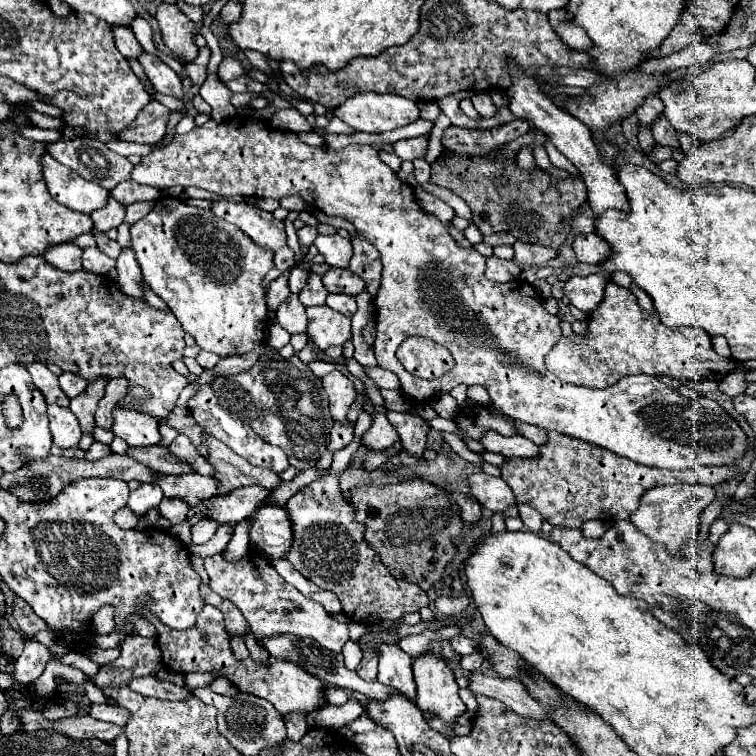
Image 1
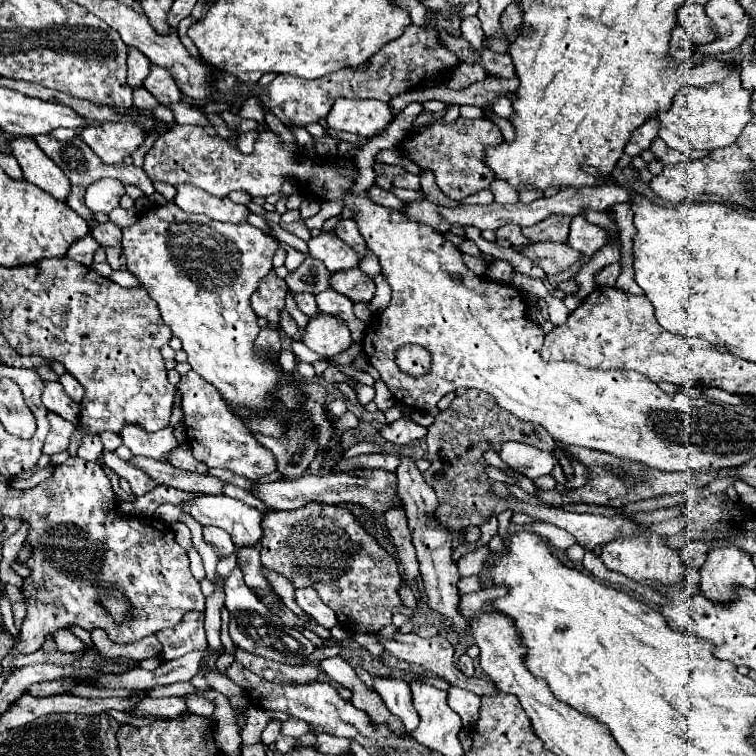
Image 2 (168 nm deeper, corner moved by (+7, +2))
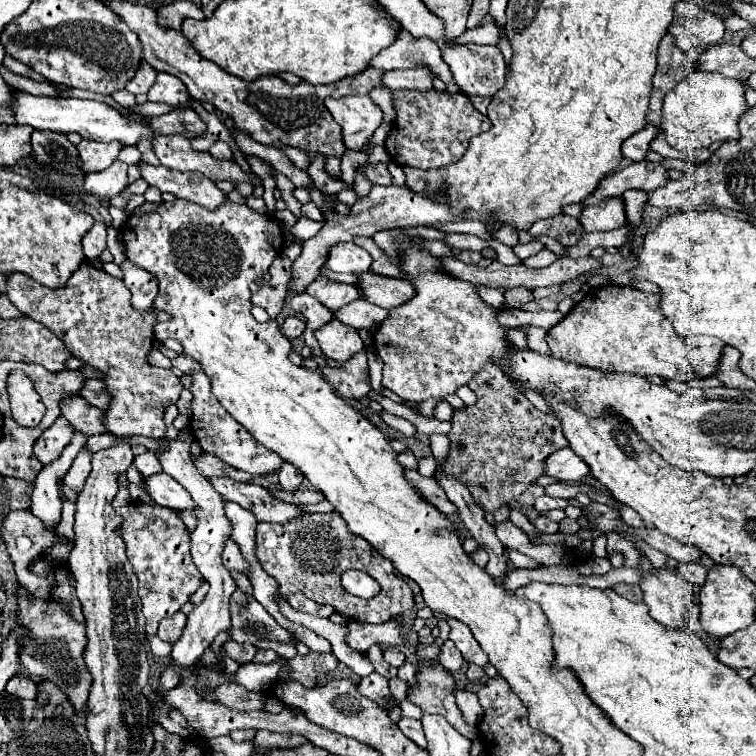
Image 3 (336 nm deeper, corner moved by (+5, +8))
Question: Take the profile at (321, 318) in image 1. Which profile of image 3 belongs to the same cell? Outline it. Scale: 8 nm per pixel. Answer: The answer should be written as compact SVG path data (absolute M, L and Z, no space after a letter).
M333 319L331 323L327 323L319 331L315 331L315 337L319 341L321 351L329 359L335 359L339 363L349 361L353 355L357 355L365 347L359 333L353 327L343 325L337 319Z

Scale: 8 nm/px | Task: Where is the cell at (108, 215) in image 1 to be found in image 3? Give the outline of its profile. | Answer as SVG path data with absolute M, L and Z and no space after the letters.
M117 159L111 167L99 171L99 173L87 175L83 187L87 193L99 195L103 199L111 199L127 187L127 165Z

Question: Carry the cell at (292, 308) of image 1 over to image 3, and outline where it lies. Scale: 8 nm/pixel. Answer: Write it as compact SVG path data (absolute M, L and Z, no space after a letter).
M295 315L287 317L287 319L283 321L283 325L281 325L283 335L289 337L289 339L297 339L297 337L301 337L303 329L305 329L305 323L303 323L299 317L295 317Z

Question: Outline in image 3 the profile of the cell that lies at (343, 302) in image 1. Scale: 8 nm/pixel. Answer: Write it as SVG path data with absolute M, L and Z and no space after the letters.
M323 273L315 279L315 283L311 283L307 293L313 295L317 301L321 301L333 313L359 297L359 289L355 285L345 285L345 283L331 281Z

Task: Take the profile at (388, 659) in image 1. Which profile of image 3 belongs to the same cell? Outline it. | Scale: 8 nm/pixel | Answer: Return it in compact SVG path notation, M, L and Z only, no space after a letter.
M401 717L401 721L399 721L399 729L405 733L405 737L409 737L409 739L411 739L413 743L417 743L421 749L427 749L427 739L425 739L425 735L423 735L421 721Z

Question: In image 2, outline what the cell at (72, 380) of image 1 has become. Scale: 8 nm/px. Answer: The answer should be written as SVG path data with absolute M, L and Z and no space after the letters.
M65 373L65 375L59 377L59 383L63 385L65 393L67 393L73 401L81 403L81 399L83 399L83 387L79 385L79 381L75 381L75 377L71 377L69 373Z

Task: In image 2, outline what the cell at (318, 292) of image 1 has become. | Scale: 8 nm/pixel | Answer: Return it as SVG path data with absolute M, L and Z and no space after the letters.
M297 293L297 295L295 295L295 301L297 301L299 309L301 309L307 317L315 317L315 315L319 313L313 293Z

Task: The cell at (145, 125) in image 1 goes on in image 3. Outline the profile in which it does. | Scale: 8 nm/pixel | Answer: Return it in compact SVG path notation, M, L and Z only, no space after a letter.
M81 141L77 145L77 151L79 151L79 159L81 159L81 165L83 167L83 173L97 173L97 171L103 171L107 169L119 155L121 151L121 143L97 143L97 141Z

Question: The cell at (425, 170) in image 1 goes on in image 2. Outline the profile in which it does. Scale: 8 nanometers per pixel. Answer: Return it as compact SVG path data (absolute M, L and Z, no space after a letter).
M405 171L403 175L399 175L399 177L395 177L393 179L393 185L395 187L405 187L405 189L419 189L419 175L413 175L413 173L409 173L409 171Z

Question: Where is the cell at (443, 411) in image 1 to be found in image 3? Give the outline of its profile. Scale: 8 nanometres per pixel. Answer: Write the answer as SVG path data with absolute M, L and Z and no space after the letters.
M446 400L437 403L434 409L434 417L440 421L450 421L453 415L453 410Z

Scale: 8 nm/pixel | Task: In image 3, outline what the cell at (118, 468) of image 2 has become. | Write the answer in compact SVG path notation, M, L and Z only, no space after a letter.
M147 451L143 455L137 455L133 463L135 463L135 467L139 469L139 473L143 477L149 477L149 475L161 471L161 463L159 463L159 459L157 459L157 455L153 451Z

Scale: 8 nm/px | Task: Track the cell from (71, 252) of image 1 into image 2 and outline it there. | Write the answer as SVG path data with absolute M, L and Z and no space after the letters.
M85 235L81 241L77 241L77 245L73 245L73 249L69 249L69 253L65 257L89 267L93 263L93 253L97 247L99 247L97 241L91 235Z

